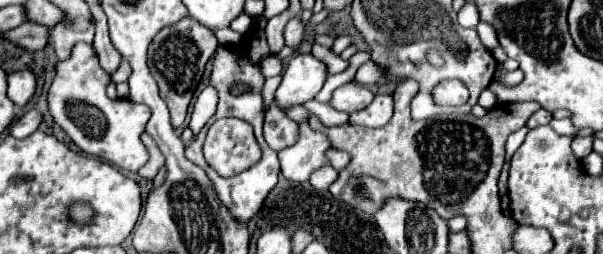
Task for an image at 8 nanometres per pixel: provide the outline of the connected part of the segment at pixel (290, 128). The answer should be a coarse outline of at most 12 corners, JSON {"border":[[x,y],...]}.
{"border":[[273,103],[263,135],[279,151],[299,139],[299,125]]}

